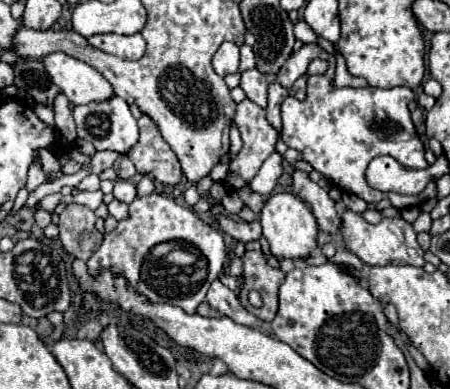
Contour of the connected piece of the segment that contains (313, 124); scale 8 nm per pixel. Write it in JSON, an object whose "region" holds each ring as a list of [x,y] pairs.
{"region":[[[305,44],[301,50],[293,52],[291,58],[281,66],[277,74],[277,82],[283,88],[291,88],[293,82],[307,74],[307,66],[311,60],[321,58],[329,62],[325,74],[307,76],[307,98],[299,102],[297,98],[285,98],[281,104],[283,132],[281,140],[297,152],[301,152],[303,160],[307,160],[313,170],[323,174],[333,186],[343,192],[351,192],[365,202],[381,202],[379,190],[373,190],[365,180],[365,170],[375,156],[389,154],[401,166],[409,170],[427,168],[425,146],[419,140],[415,126],[411,122],[411,114],[407,104],[415,98],[415,92],[405,86],[381,90],[381,88],[333,88],[331,80],[335,74],[335,56],[319,48],[317,44]]]}

